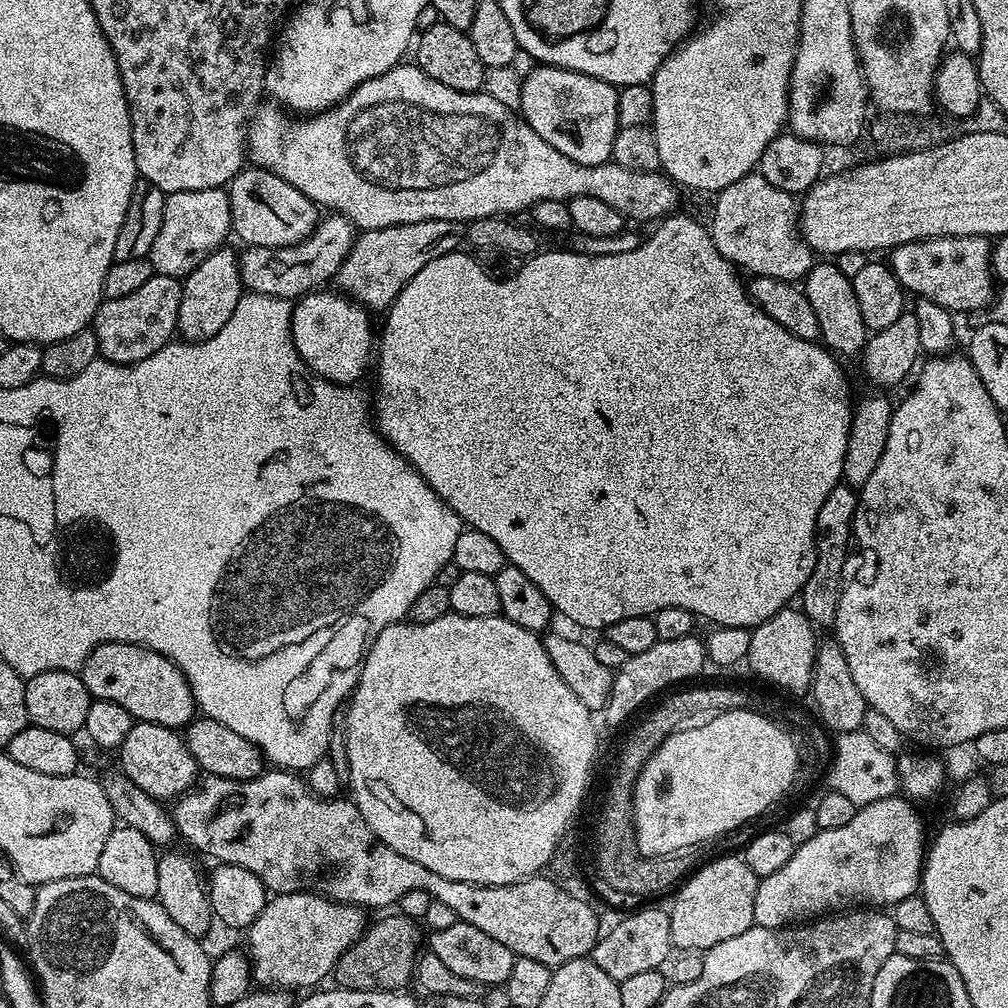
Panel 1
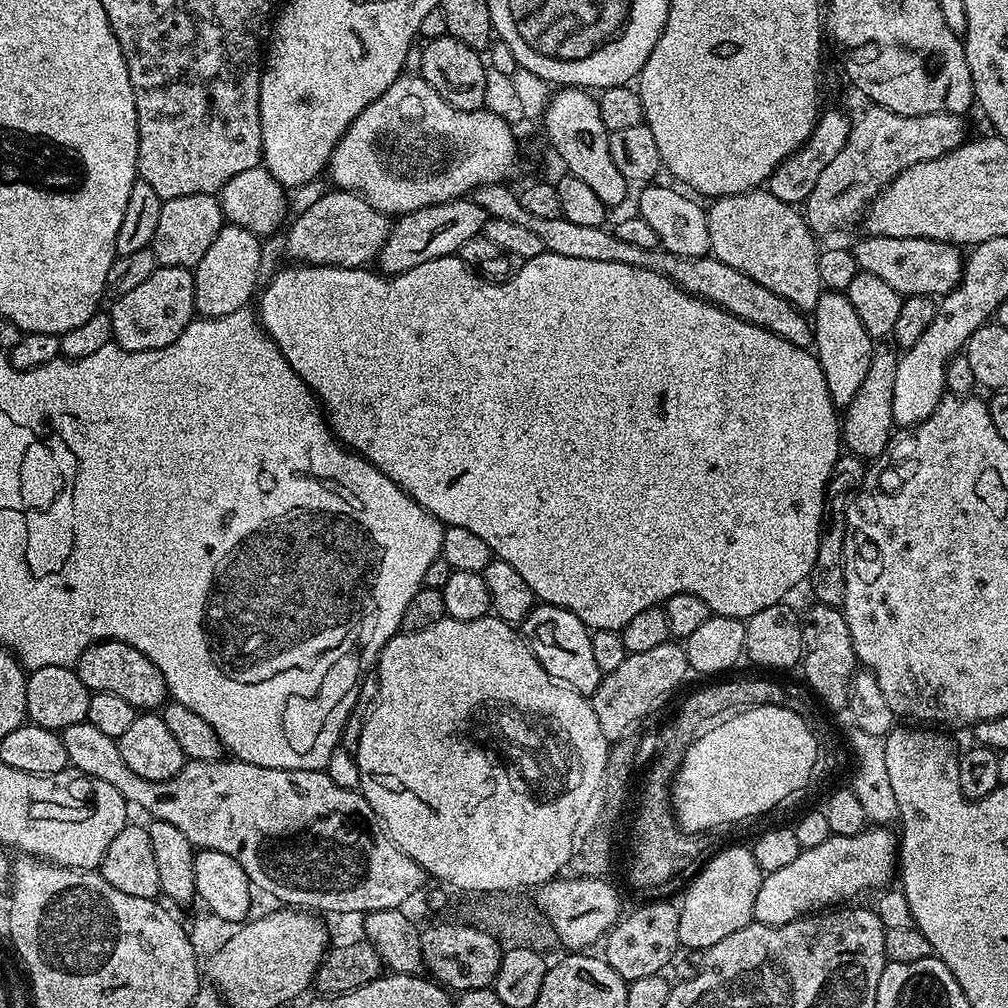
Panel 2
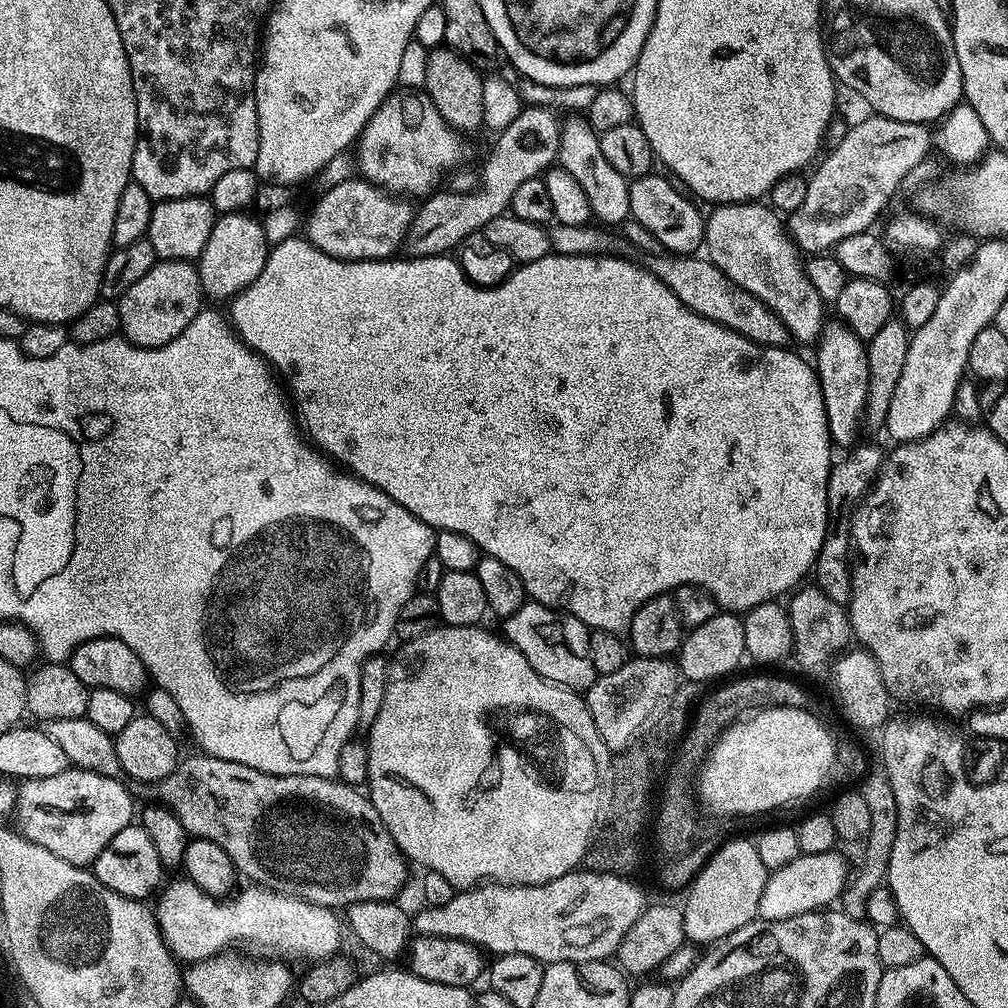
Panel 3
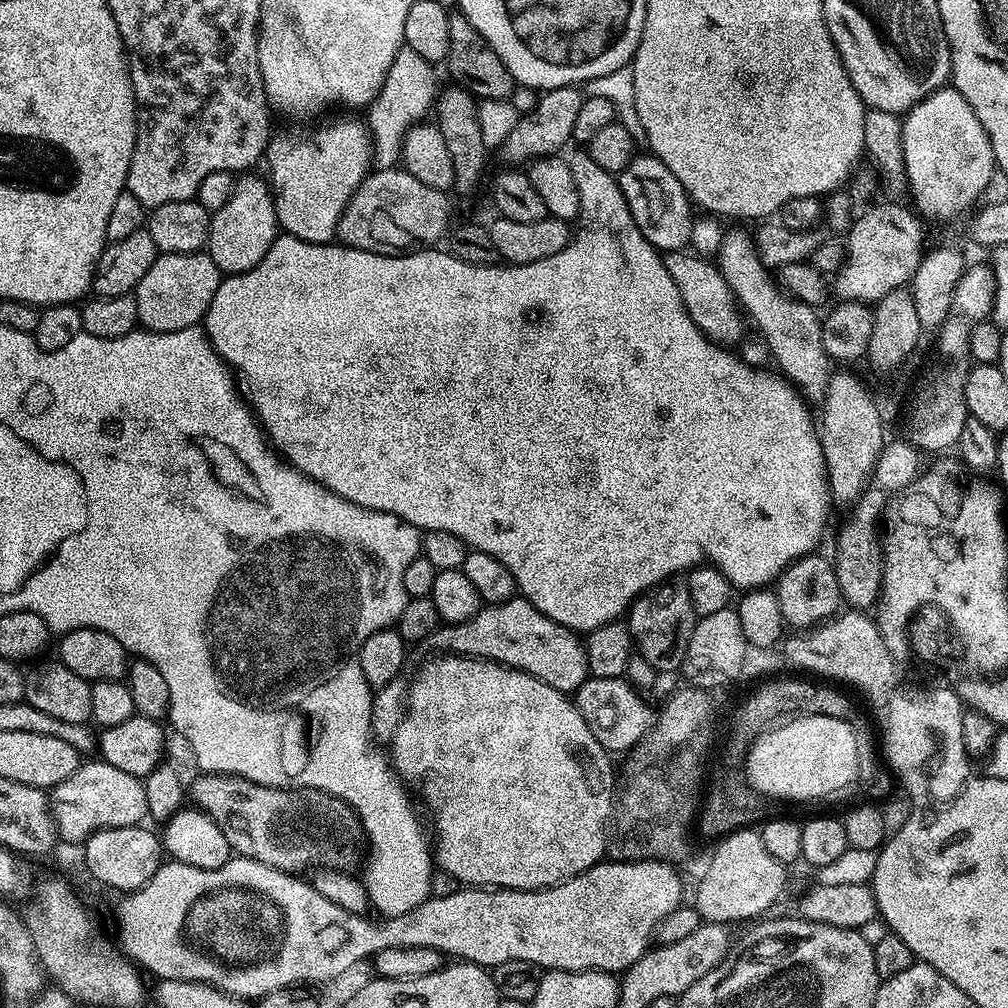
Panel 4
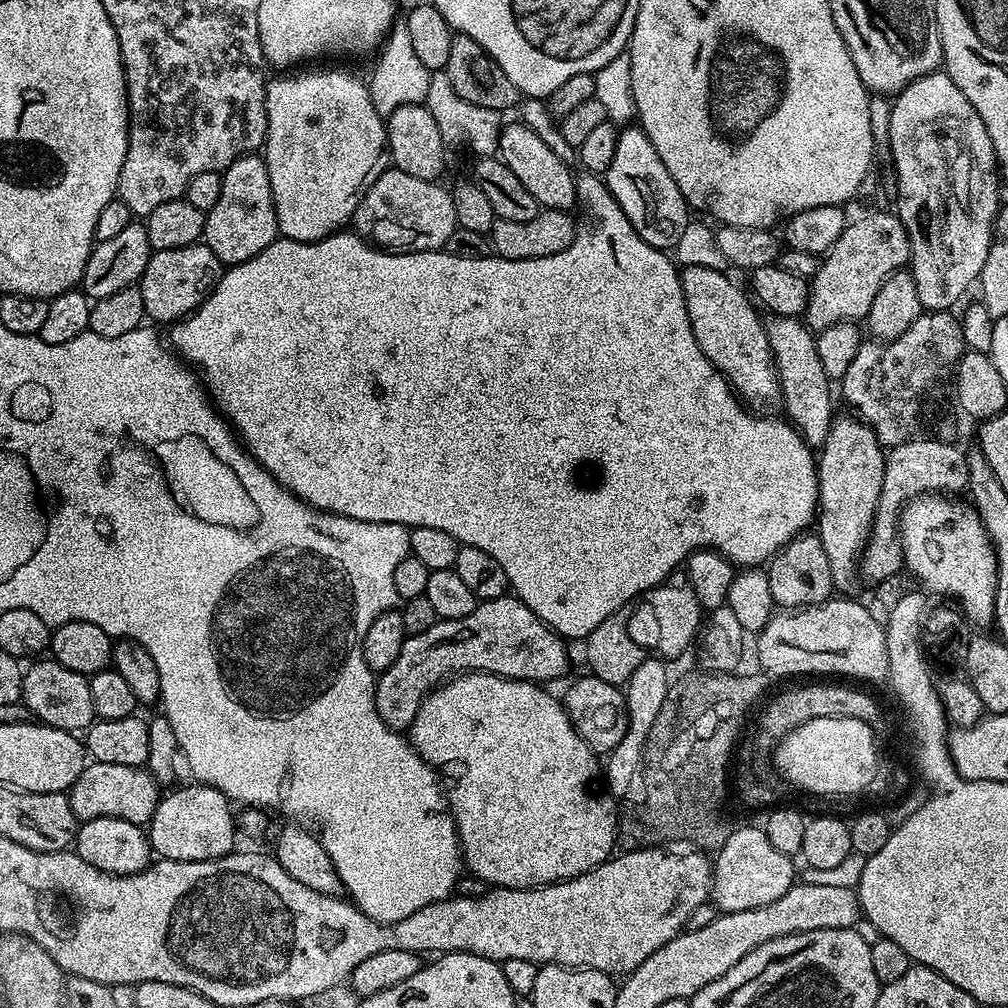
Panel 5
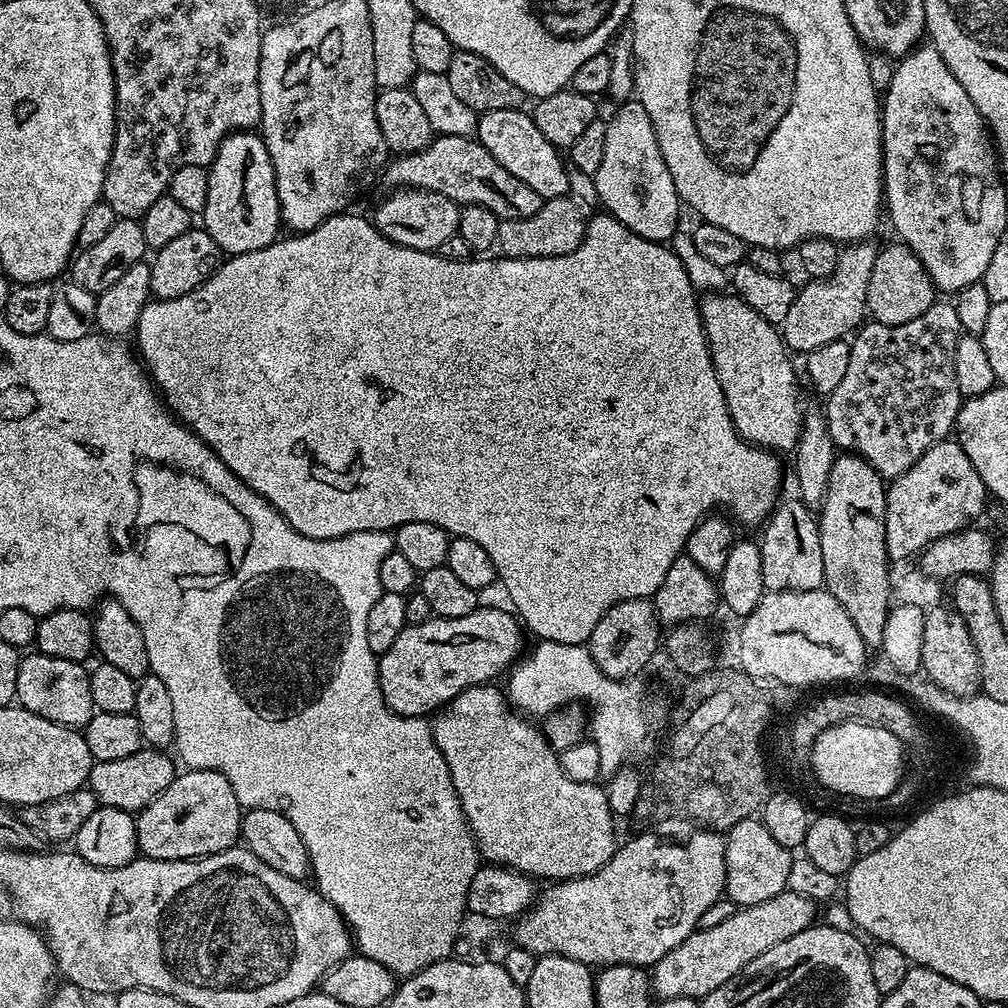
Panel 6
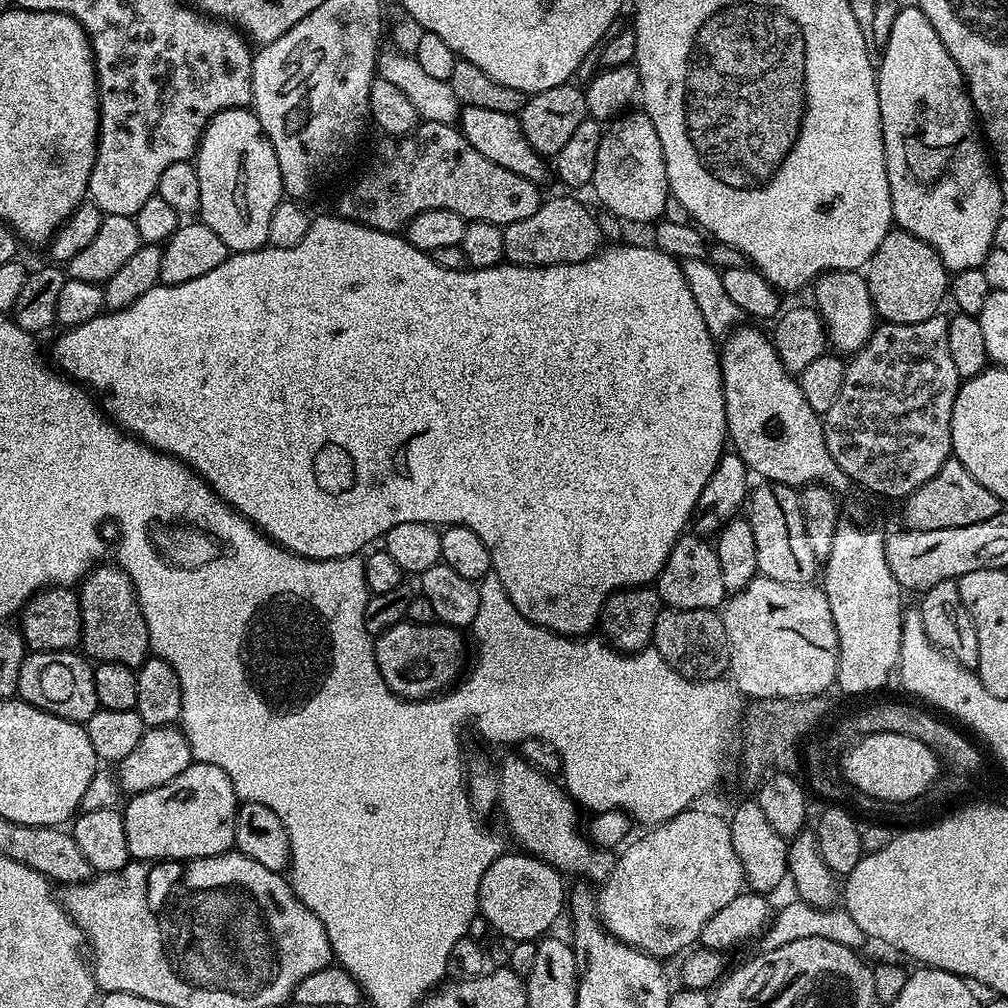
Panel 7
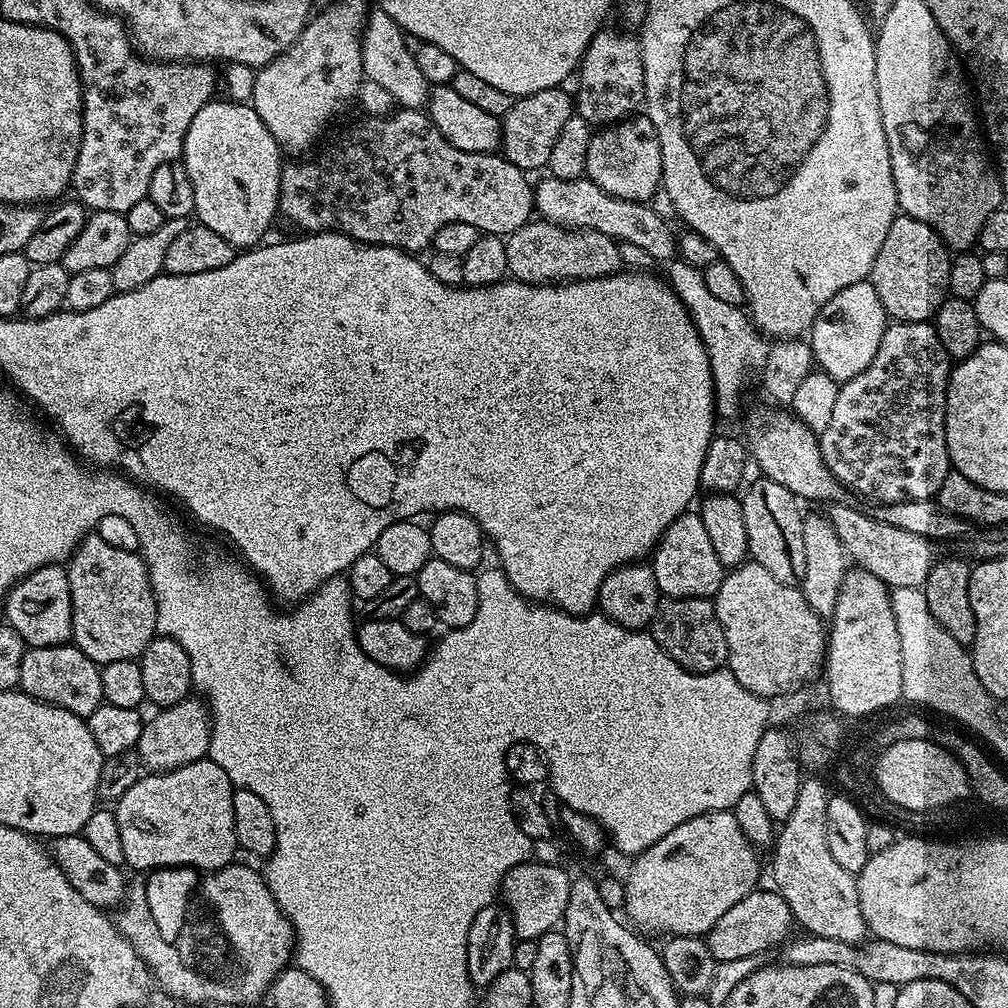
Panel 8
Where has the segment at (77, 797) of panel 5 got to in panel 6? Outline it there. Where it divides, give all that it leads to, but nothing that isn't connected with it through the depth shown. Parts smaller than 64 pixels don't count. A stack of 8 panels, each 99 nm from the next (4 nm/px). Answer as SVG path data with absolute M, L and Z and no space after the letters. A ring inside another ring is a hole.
M145 746L127 758L118 758L118 762L97 760L88 775L87 787L92 789L103 807L139 814L147 804L154 802L154 798L158 798L158 794L162 794L162 790L166 790L166 786L170 786L170 782L174 782L178 774L173 757L168 755L167 751Z

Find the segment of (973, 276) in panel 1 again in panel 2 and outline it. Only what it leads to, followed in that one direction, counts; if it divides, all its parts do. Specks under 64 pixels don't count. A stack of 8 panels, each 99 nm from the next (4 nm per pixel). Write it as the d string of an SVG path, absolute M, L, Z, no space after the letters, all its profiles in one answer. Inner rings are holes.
M865 235L865 240L860 240L856 245L851 245L851 252L856 259L856 267L861 272L878 274L882 282L894 286L900 295L907 298L910 296L930 296L943 298L948 292L959 287L963 278L965 257L960 257L961 249L954 244L948 244L944 240L927 240L926 238L890 238L889 236Z

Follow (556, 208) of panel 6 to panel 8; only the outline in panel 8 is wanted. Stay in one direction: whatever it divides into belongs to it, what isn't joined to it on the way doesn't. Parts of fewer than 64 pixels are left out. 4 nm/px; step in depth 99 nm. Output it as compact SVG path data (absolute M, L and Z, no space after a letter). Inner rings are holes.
M533 218L505 239L508 276L523 284L562 284L570 280L593 280L621 271L617 241L589 228L573 230Z

